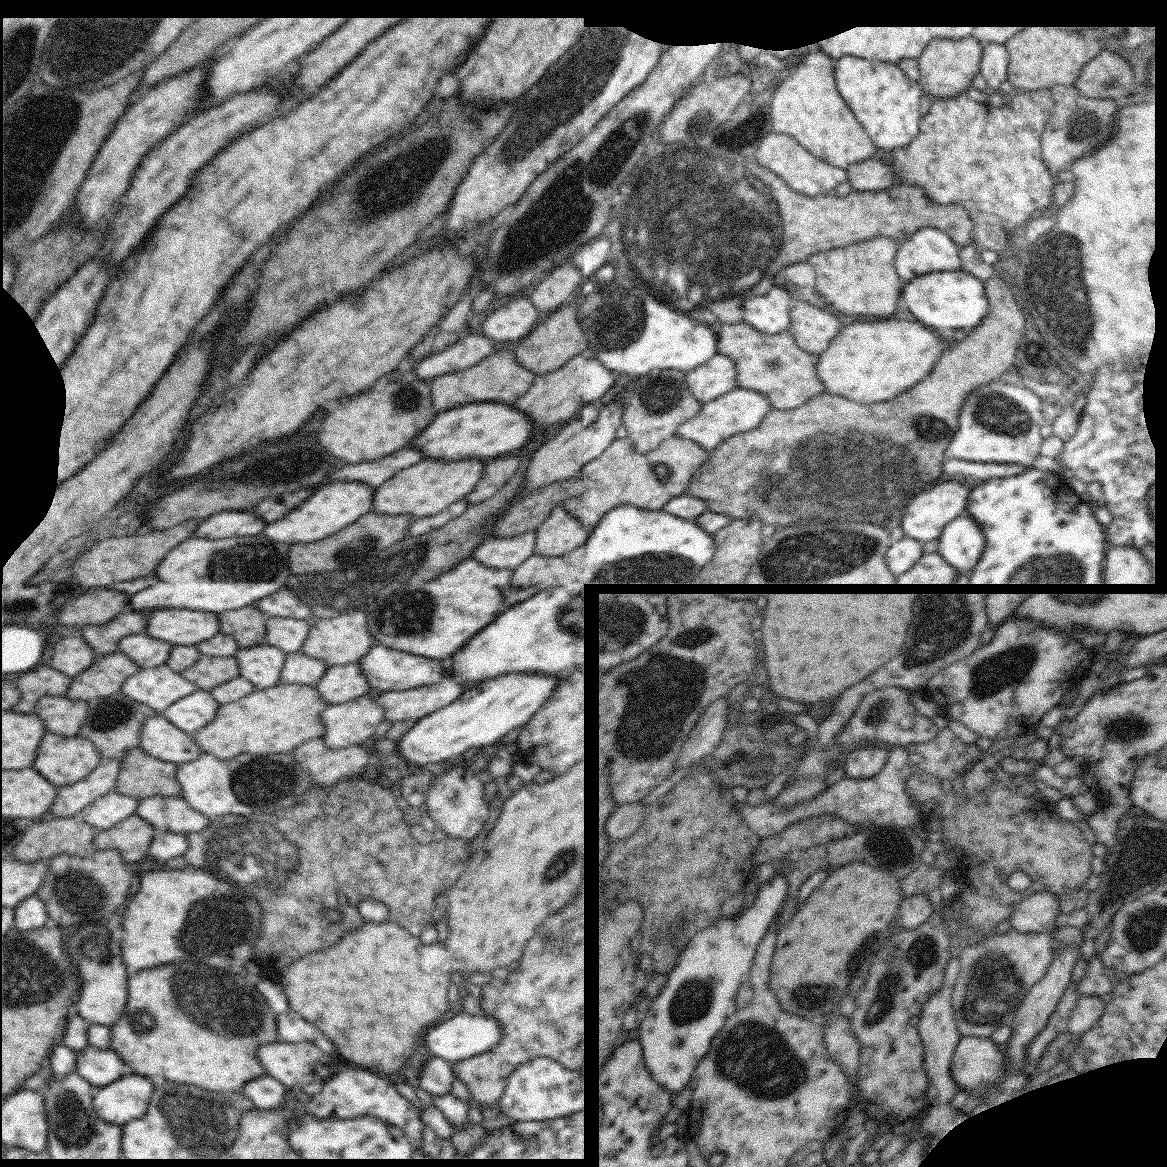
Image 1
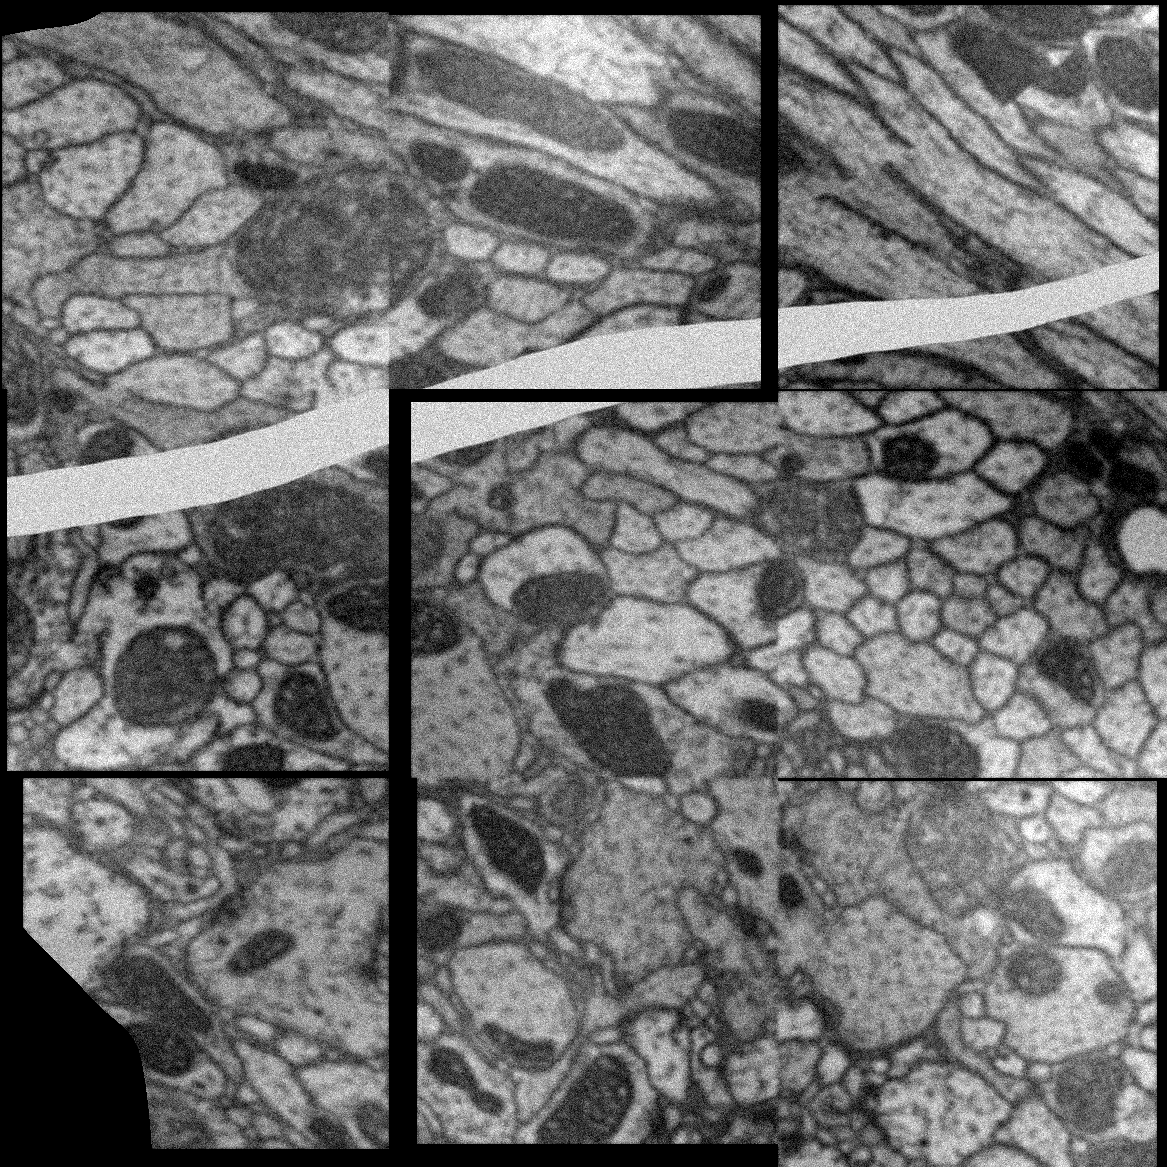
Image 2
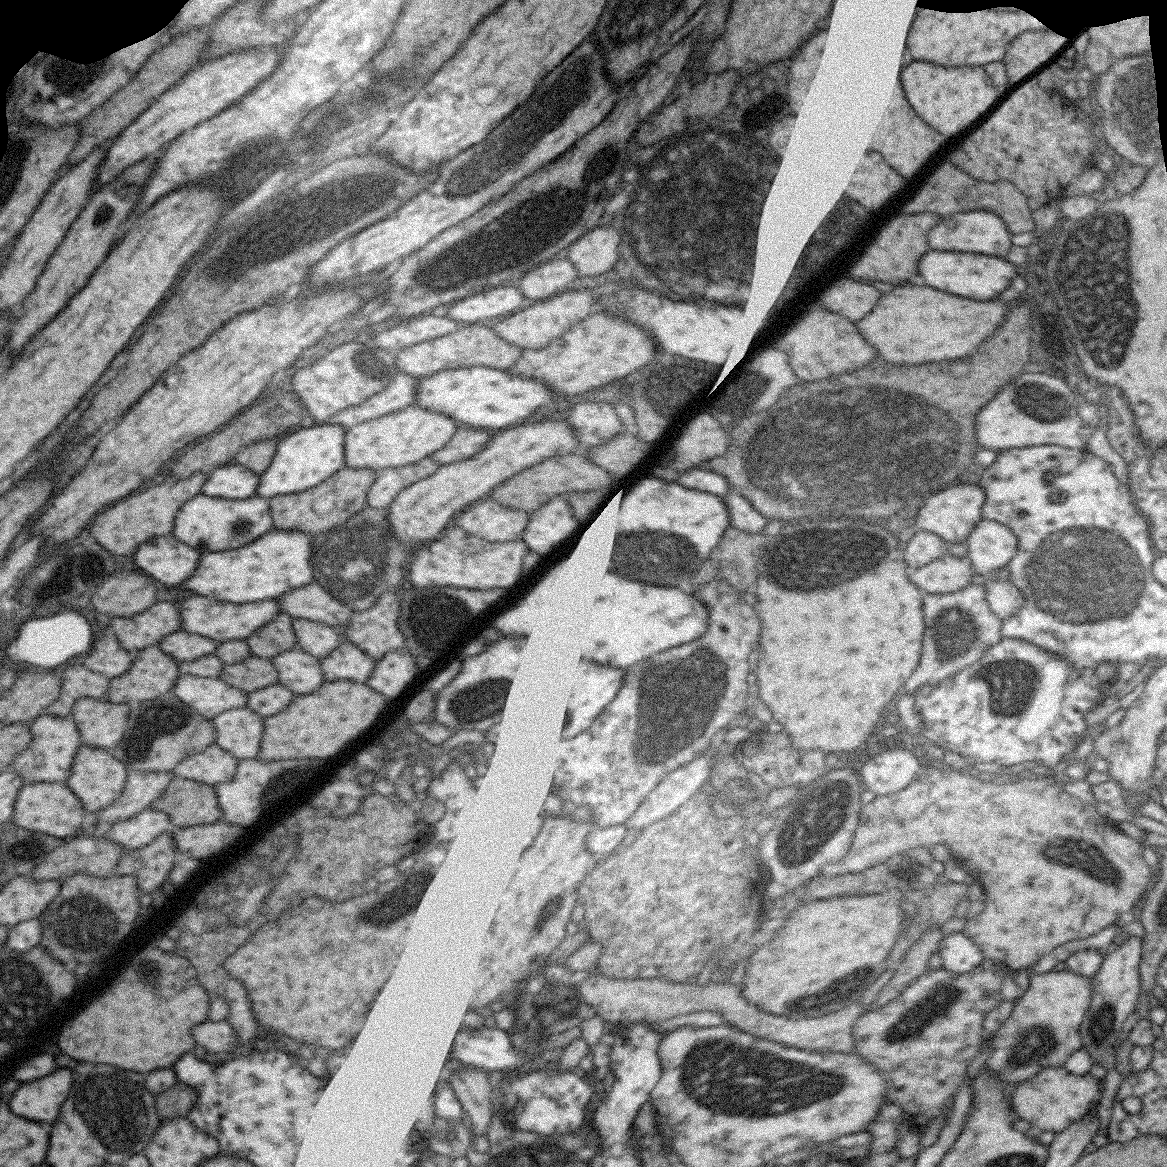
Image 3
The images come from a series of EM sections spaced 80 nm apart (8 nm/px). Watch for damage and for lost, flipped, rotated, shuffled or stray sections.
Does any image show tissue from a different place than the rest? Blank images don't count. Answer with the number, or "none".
none

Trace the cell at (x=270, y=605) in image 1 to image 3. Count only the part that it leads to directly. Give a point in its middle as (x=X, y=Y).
(x=314, y=604)

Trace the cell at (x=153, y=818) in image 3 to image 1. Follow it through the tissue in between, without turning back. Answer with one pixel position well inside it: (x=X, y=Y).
(x=103, y=813)

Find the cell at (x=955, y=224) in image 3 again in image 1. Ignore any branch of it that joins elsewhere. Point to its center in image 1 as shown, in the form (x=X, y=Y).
(x=934, y=249)

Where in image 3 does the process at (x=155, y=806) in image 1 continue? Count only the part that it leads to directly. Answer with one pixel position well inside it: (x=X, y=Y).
(x=209, y=842)

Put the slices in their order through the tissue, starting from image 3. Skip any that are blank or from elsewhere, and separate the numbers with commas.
3, 2, 1

